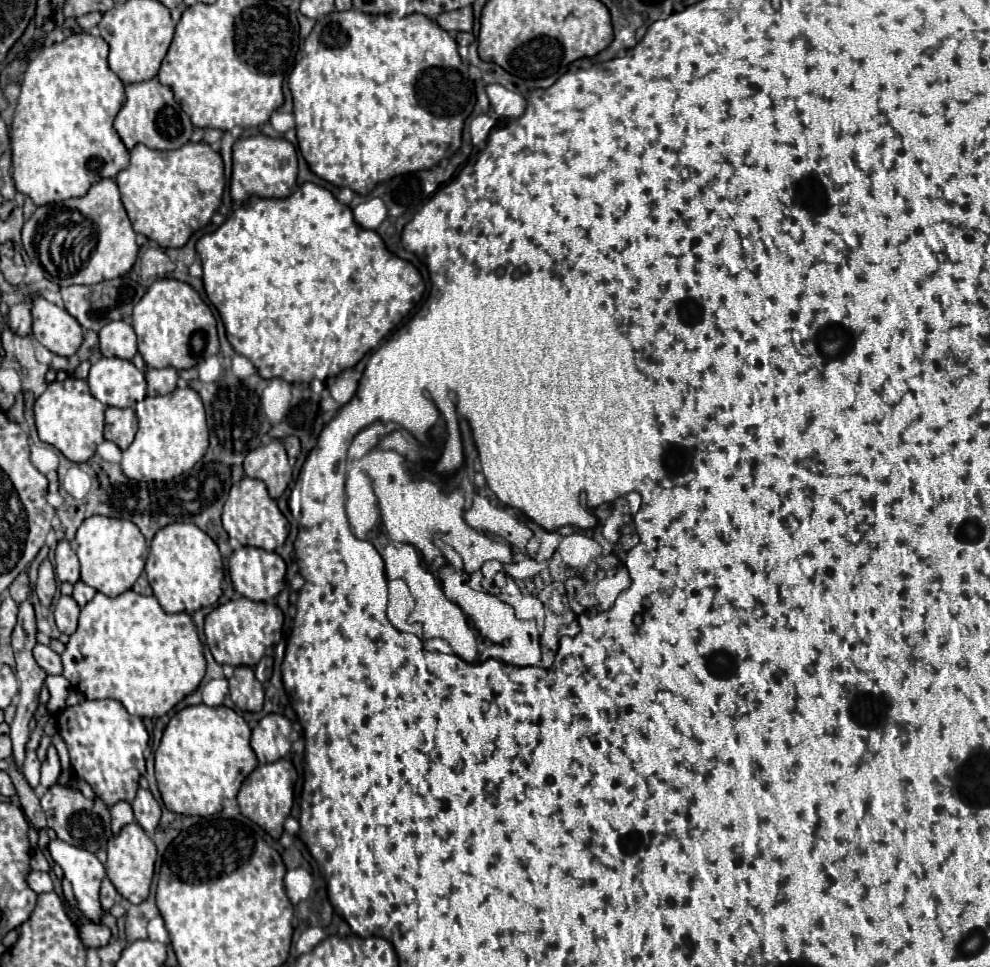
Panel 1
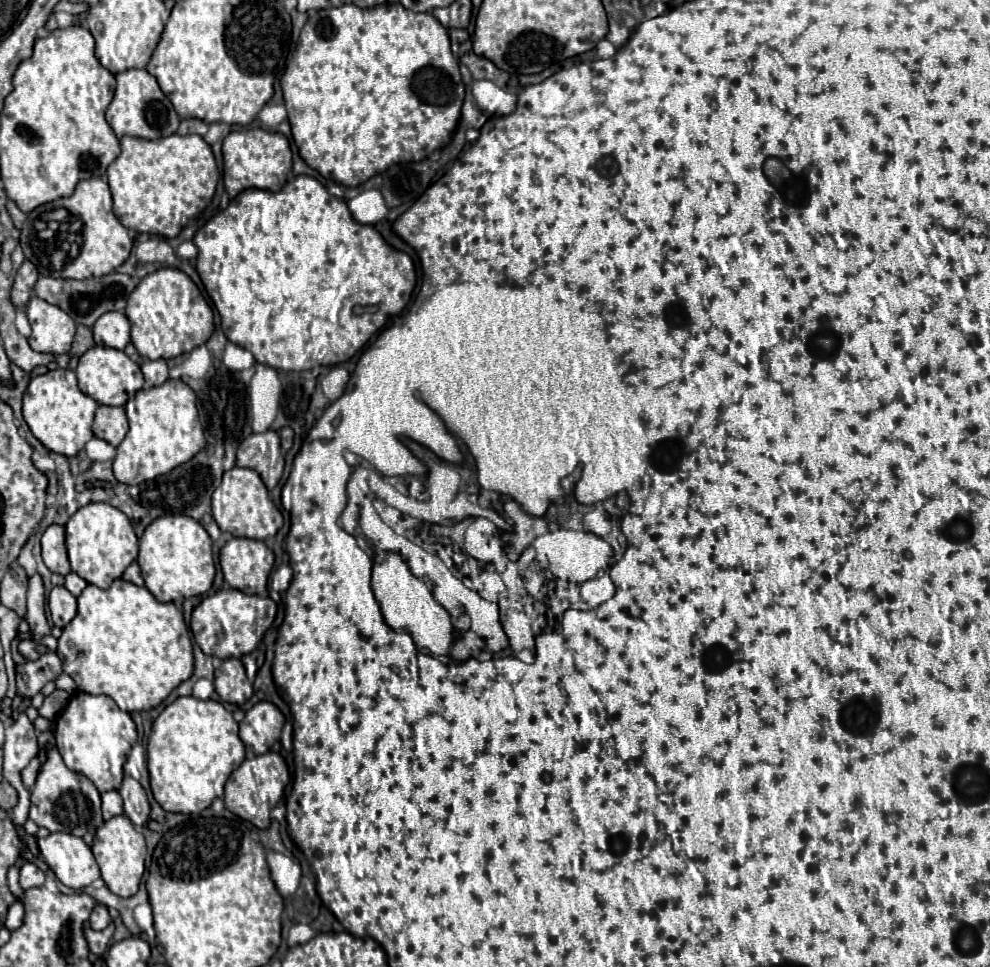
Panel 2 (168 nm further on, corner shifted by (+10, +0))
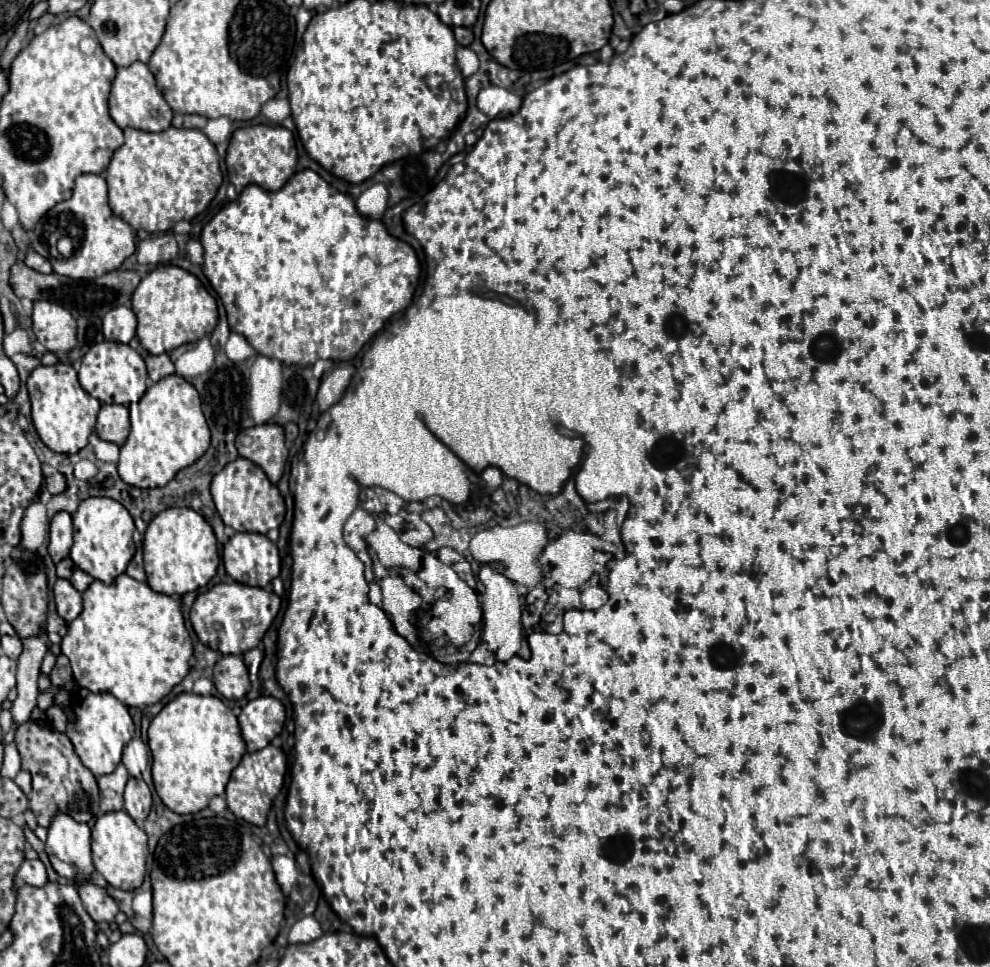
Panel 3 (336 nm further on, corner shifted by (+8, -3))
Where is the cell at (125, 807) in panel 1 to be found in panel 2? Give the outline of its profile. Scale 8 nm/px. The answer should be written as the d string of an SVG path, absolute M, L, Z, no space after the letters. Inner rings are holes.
M116 789L102 793L102 813L104 813L104 819L110 819L122 813L122 797L118 797Z

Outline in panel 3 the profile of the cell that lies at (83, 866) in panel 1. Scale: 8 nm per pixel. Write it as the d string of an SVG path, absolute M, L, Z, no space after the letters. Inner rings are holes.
M54 816L52 824L48 828L46 854L50 858L52 868L70 882L90 880L92 874L96 872L96 868L92 864L92 854L90 854L90 828L86 824L76 824L70 816Z

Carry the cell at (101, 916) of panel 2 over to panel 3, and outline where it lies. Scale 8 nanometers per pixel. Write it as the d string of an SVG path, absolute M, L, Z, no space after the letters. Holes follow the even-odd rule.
M92 880L78 884L78 894L84 902L84 910L96 924L110 924L118 912L116 902L104 892L102 886L96 886Z

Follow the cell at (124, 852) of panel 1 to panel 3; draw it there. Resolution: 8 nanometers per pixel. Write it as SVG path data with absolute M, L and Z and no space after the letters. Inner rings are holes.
M124 810L102 814L92 828L92 860L104 880L118 890L138 890L146 874L146 832L128 820Z

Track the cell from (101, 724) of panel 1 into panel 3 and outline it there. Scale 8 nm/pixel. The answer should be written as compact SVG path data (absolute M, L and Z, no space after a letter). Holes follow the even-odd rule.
M78 688L72 692L70 704L76 718L68 722L66 736L70 738L74 752L96 778L104 774L112 774L120 764L124 746L134 736L134 722L128 714L128 708L112 694L94 694L84 688Z

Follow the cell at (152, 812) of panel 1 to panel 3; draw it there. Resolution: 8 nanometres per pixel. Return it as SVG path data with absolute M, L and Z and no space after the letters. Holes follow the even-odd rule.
M130 778L124 790L124 810L134 818L134 822L142 824L152 808L152 793L144 780Z

